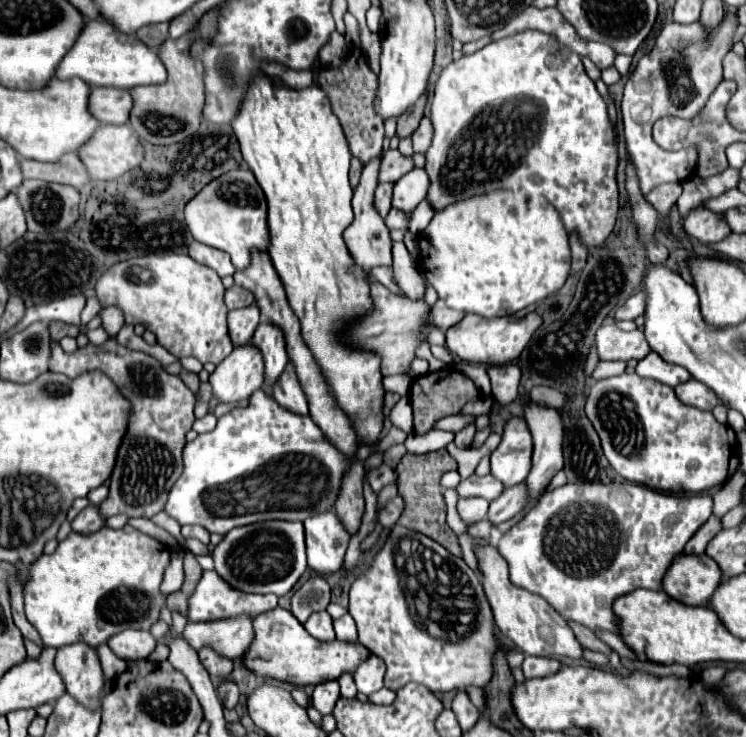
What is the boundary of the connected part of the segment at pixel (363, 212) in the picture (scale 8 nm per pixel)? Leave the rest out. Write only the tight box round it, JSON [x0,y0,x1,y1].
[344,160,392,282]

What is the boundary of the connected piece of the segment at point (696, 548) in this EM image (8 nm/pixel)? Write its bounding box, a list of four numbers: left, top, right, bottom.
[684,516,722,554]

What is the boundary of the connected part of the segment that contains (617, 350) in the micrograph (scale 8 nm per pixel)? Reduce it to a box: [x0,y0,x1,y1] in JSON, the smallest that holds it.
[596,318,650,360]

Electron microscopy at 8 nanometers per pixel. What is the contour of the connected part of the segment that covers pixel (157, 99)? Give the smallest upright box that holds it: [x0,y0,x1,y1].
[130,8,220,144]

